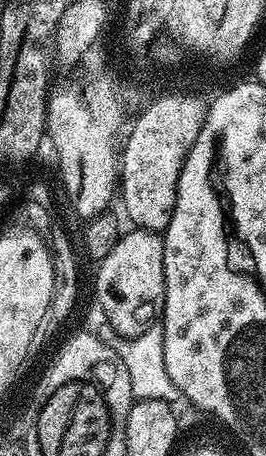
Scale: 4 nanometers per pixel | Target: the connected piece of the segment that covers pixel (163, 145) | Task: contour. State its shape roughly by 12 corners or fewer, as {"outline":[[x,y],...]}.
{"outline":[[167,95],[119,153],[119,201],[164,234],[206,102]]}

